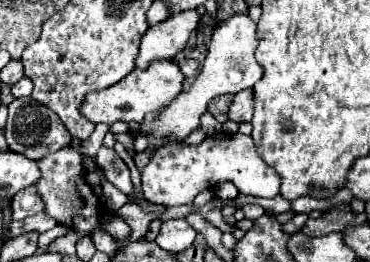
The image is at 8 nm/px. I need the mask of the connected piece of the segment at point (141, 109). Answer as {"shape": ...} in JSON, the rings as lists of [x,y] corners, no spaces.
{"shape":[[[153,60],[147,70],[133,70],[133,74],[129,74],[115,86],[87,94],[87,98],[83,102],[85,106],[81,112],[95,124],[99,124],[99,122],[113,124],[117,120],[143,122],[147,114],[157,112],[159,108],[167,106],[181,92],[183,80],[185,80],[185,76],[173,60]]]}

